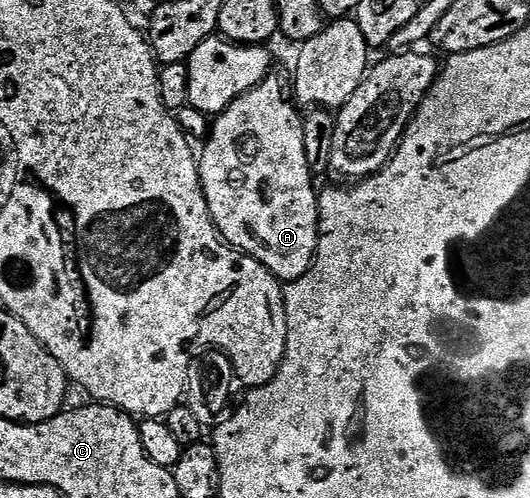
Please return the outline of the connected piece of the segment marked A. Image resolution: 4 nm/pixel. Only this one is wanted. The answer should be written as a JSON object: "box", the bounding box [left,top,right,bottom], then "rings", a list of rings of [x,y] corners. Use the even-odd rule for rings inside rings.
{"box":[198,75,320,283],"rings":[[[270,75],[218,114],[203,142],[204,154],[199,154],[198,164],[200,182],[216,230],[233,249],[258,259],[281,282],[287,283],[306,275],[316,258],[320,242],[320,199],[306,157],[303,139],[305,118],[290,96],[289,82],[276,76]]]}

